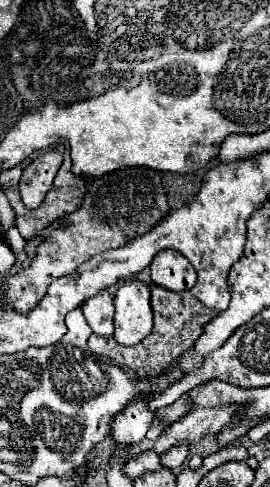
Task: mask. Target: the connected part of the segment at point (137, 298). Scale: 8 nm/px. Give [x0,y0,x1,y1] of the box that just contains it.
[113,282,153,346]

